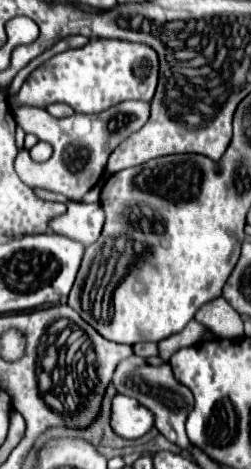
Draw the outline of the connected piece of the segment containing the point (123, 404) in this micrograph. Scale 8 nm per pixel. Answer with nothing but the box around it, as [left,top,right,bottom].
[112,395,154,439]

